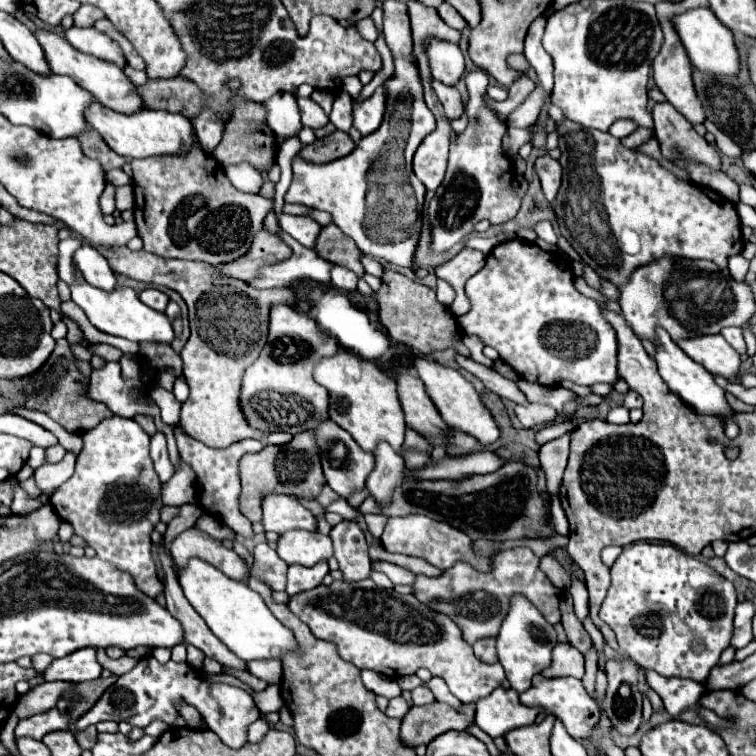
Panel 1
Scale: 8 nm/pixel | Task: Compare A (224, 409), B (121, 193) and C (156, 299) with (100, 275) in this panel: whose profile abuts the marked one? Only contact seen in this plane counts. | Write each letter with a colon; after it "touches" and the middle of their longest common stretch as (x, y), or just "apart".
A: touches (105, 258)
B: apart
C: apart

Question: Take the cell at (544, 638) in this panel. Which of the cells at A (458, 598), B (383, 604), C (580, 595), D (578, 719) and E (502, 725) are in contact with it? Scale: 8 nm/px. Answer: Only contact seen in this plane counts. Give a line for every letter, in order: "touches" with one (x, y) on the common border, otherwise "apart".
A: touches (530, 603)
B: touches (504, 672)
C: apart
D: touches (531, 683)
E: touches (514, 689)

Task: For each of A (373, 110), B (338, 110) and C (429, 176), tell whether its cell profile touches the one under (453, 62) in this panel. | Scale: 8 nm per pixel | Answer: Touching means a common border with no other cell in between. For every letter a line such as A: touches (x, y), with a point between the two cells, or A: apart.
A: apart
B: apart
C: touches (427, 62)

